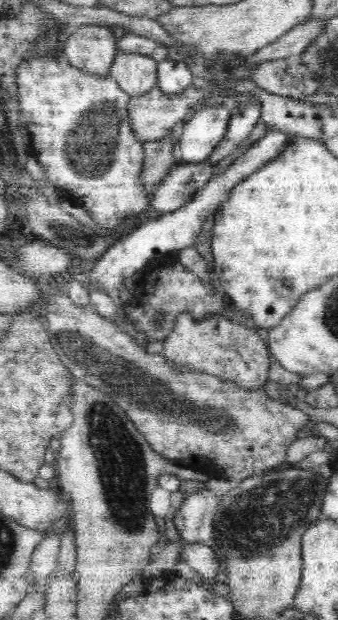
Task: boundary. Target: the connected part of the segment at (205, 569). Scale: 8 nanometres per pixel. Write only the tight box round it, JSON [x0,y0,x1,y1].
[179,543,221,581]

